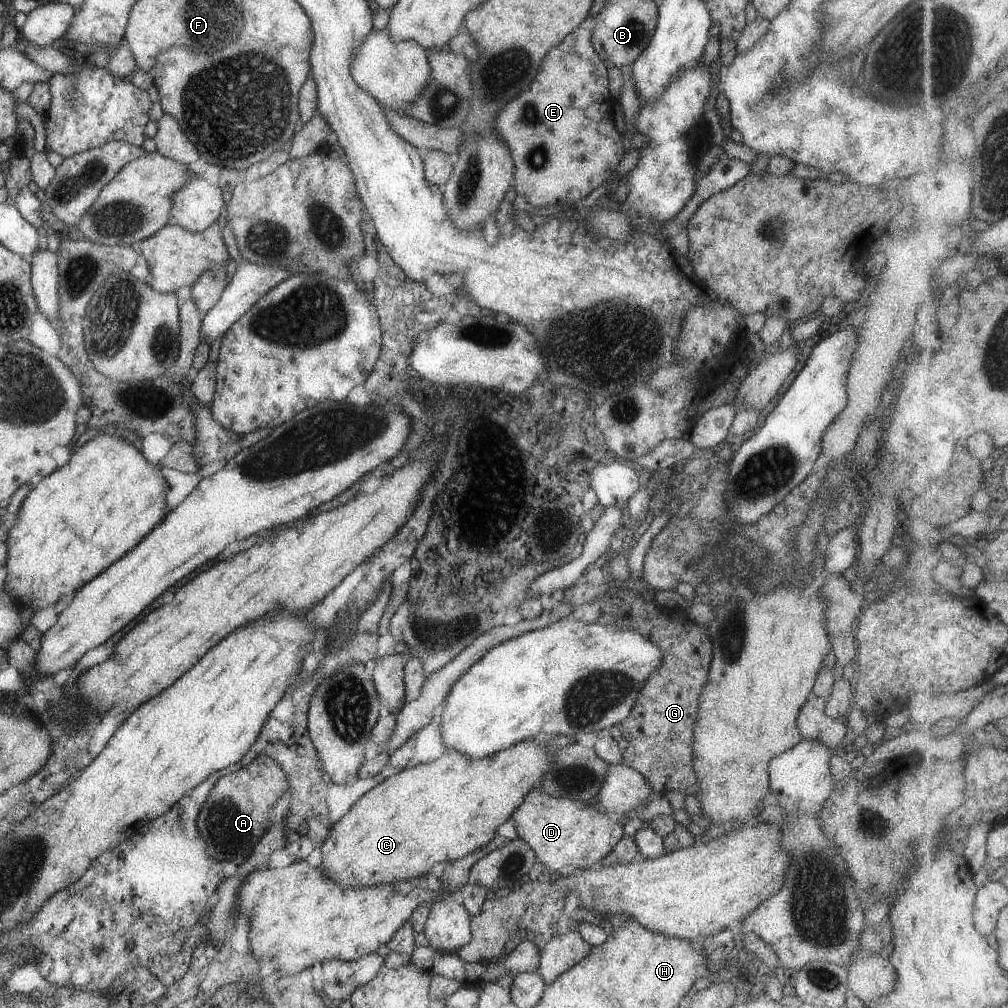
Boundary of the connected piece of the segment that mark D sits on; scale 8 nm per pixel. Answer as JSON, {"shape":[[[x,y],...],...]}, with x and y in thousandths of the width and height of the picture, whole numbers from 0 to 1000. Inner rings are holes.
{"shape":[[[534,783],[525,784],[507,811],[515,829],[529,845],[533,856],[541,863],[559,865],[566,858],[584,862],[596,854],[618,830],[618,818],[586,797],[548,791]]]}

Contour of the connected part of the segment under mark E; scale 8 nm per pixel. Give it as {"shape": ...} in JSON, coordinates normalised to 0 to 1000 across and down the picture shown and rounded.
{"shape":[[[571,28],[554,46],[545,50],[525,87],[505,99],[489,119],[489,131],[507,151],[509,185],[527,205],[578,199],[600,181],[619,154],[617,133],[609,125],[608,104],[604,94],[602,65],[586,44],[586,31]]]}

